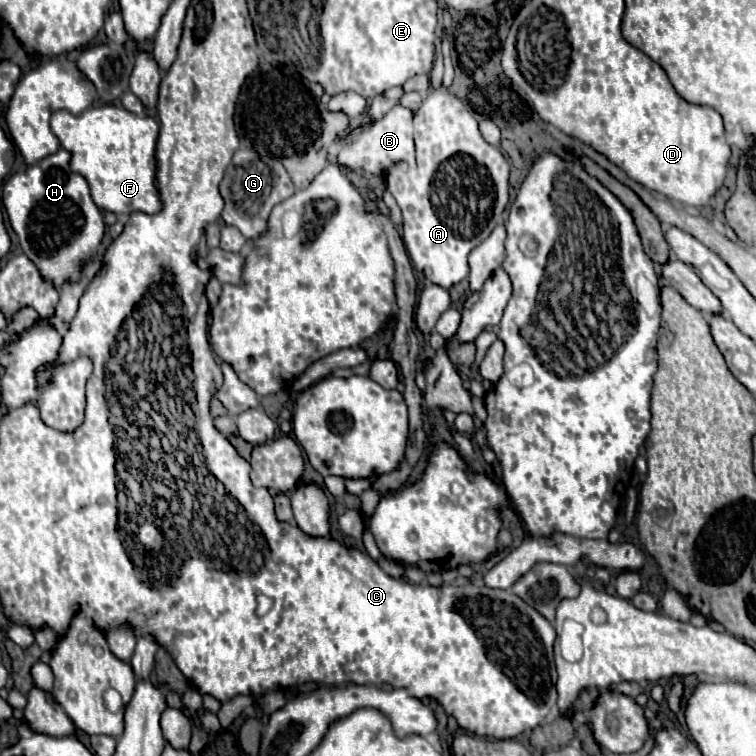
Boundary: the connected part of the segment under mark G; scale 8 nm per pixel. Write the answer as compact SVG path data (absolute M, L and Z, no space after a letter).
M238 149L220 183L220 195L224 199L222 219L224 223L238 227L246 239L258 239L268 227L268 215L272 207L288 199L294 191L294 183L280 161L260 157L256 151Z

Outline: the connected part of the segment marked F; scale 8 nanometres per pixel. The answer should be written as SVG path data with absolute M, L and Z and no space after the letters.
M94 105L76 117L56 111L50 125L60 145L72 155L70 169L86 179L98 209L122 217L132 211L142 211L148 215L160 211L154 157L158 139L156 119L148 115L134 115L116 105Z

